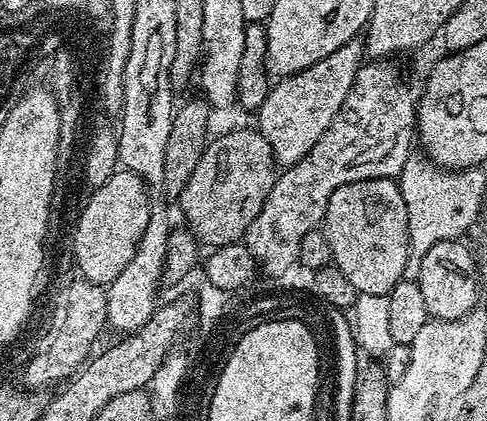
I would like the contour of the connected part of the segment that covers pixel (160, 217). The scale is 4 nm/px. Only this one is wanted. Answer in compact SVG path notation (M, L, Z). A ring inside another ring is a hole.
M158 200L152 202L152 215L146 224L146 232L134 252L134 260L122 268L118 277L109 284L108 320L107 325L121 330L121 335L133 334L142 328L158 305L156 293L162 287L164 265L166 264L166 250L168 238L172 234L174 223L168 219L164 206Z

